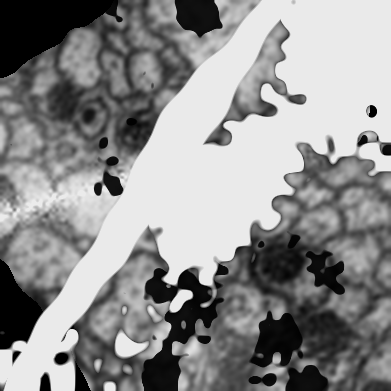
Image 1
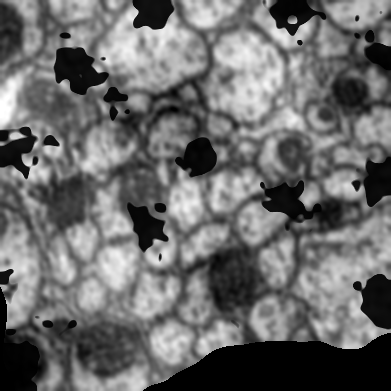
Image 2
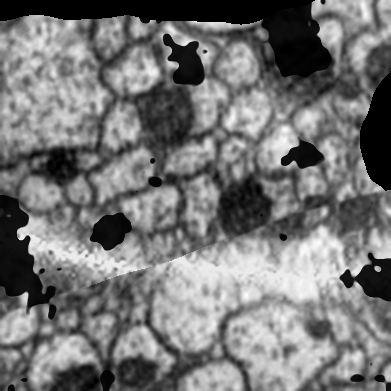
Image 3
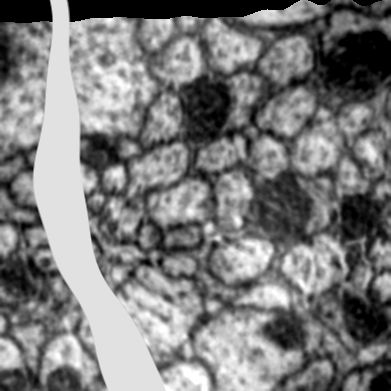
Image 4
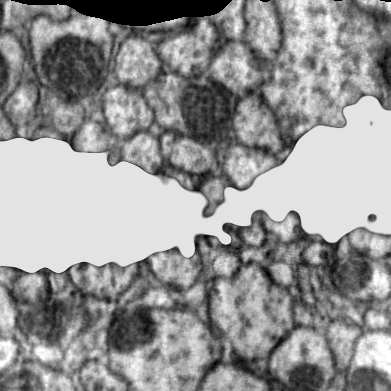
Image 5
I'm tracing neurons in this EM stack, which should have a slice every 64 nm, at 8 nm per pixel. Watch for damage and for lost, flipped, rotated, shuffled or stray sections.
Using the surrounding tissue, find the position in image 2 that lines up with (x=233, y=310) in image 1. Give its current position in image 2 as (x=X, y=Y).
(x=116, y=133)

